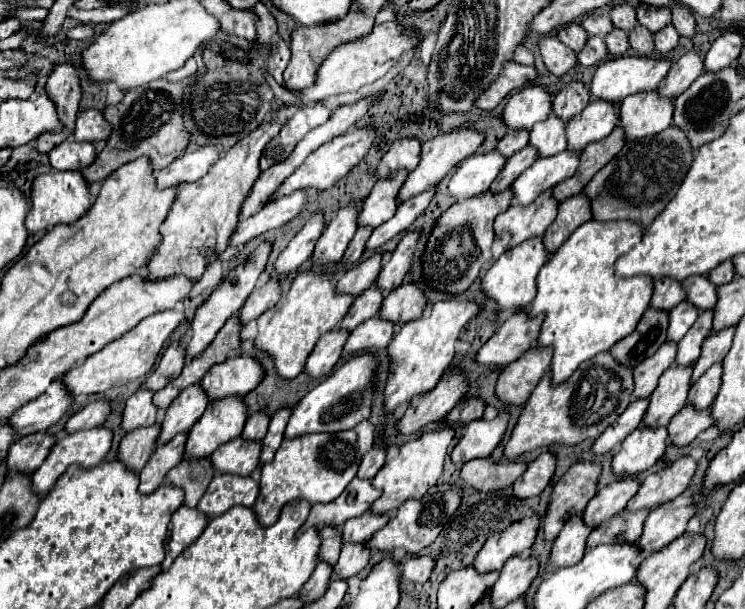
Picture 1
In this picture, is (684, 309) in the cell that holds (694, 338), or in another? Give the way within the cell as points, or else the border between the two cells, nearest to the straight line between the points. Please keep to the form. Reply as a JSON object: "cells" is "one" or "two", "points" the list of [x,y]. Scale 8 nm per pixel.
{"cells":"two","points":[[678,343],[685,337],[685,334],[687,334],[687,332],[693,327],[693,324],[695,324],[697,318],[699,317],[700,311]]}

